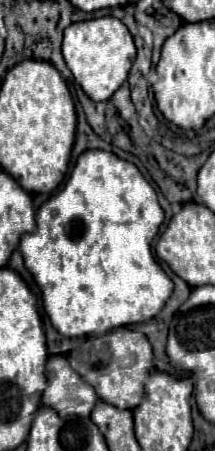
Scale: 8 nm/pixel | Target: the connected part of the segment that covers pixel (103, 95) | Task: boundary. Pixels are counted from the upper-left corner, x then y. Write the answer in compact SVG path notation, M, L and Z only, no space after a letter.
M100 16L86 22L74 22L64 30L62 54L72 70L76 82L90 96L90 100L108 100L128 78L130 66L136 58L136 46L126 24L114 16Z

